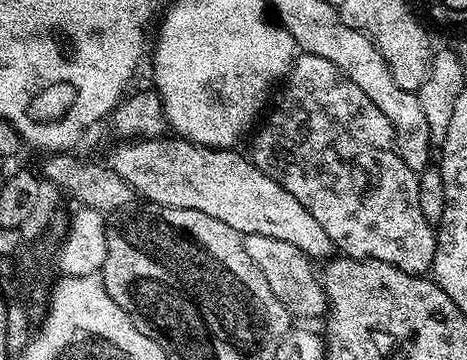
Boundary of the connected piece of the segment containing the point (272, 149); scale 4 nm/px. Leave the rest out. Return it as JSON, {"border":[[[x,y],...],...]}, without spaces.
{"border":[[[305,52],[297,55],[296,59],[292,61],[292,68],[288,71],[279,92],[280,97],[277,98],[272,113],[270,113],[271,108],[267,113],[267,116],[269,115],[268,124],[262,125],[252,140],[252,152],[250,151],[252,163],[258,166],[258,170],[262,170],[267,176],[274,178],[274,182],[278,182],[283,188],[290,190],[290,194],[294,194],[294,198],[298,198],[298,202],[302,202],[302,206],[306,206],[306,210],[310,210],[310,214],[314,214],[314,218],[318,218],[318,223],[325,228],[326,234],[330,234],[330,238],[336,243],[337,253],[352,256],[355,260],[390,262],[394,266],[398,266],[398,270],[406,270],[406,274],[411,276],[423,276],[431,273],[436,253],[436,228],[428,221],[426,214],[422,214],[422,206],[418,206],[420,177],[417,172],[410,170],[410,166],[406,166],[406,162],[402,162],[402,158],[396,153],[396,135],[392,133],[390,118],[386,118],[386,114],[382,114],[382,110],[378,110],[378,106],[374,106],[374,102],[370,102],[370,98],[366,98],[365,92],[360,87],[354,86],[354,82],[350,82],[347,78],[342,78],[342,74],[338,70],[338,66],[334,66],[334,62],[326,62],[326,58],[318,58],[318,54]]]}

